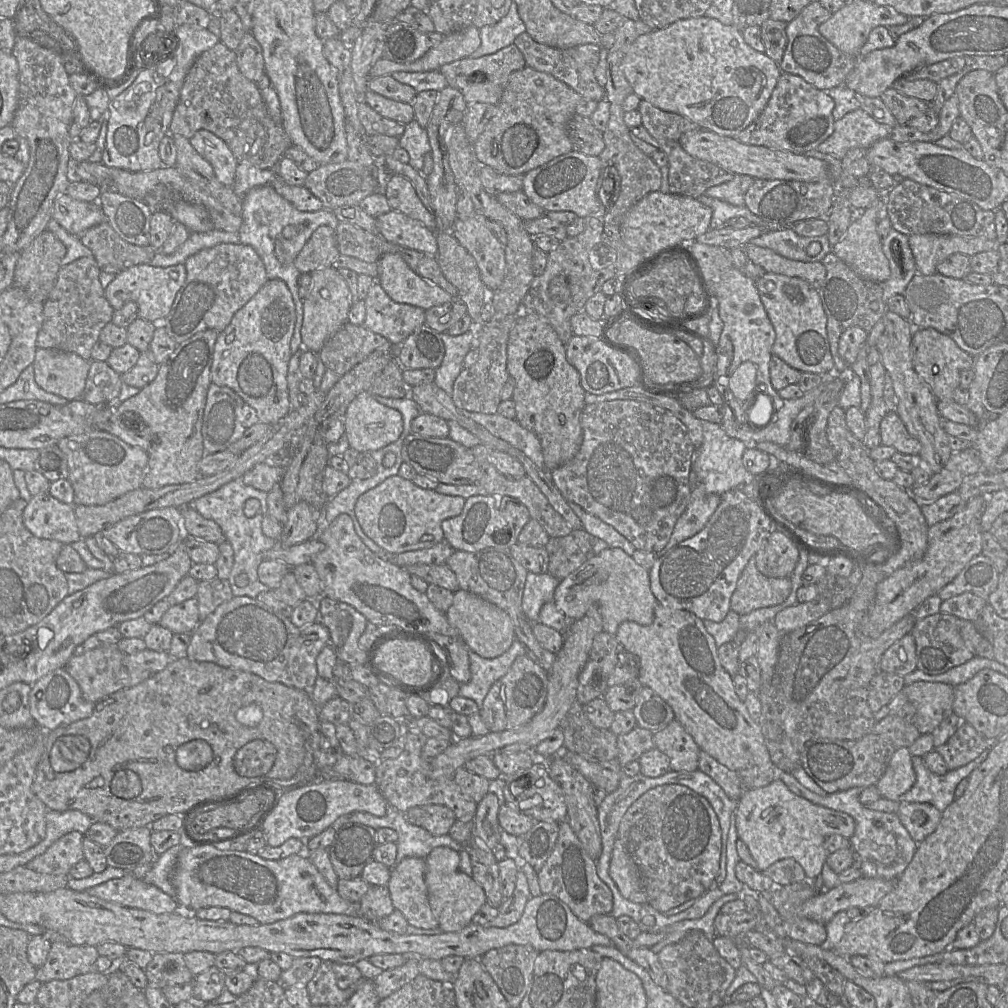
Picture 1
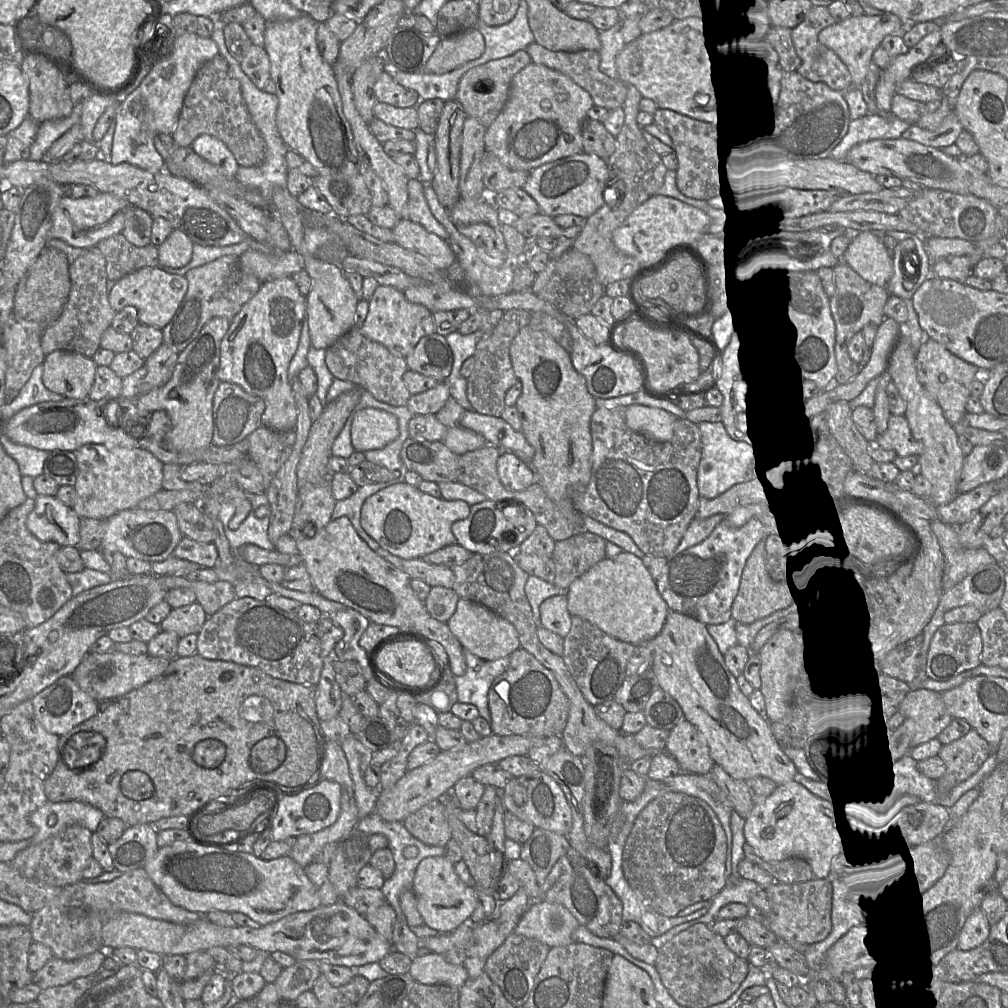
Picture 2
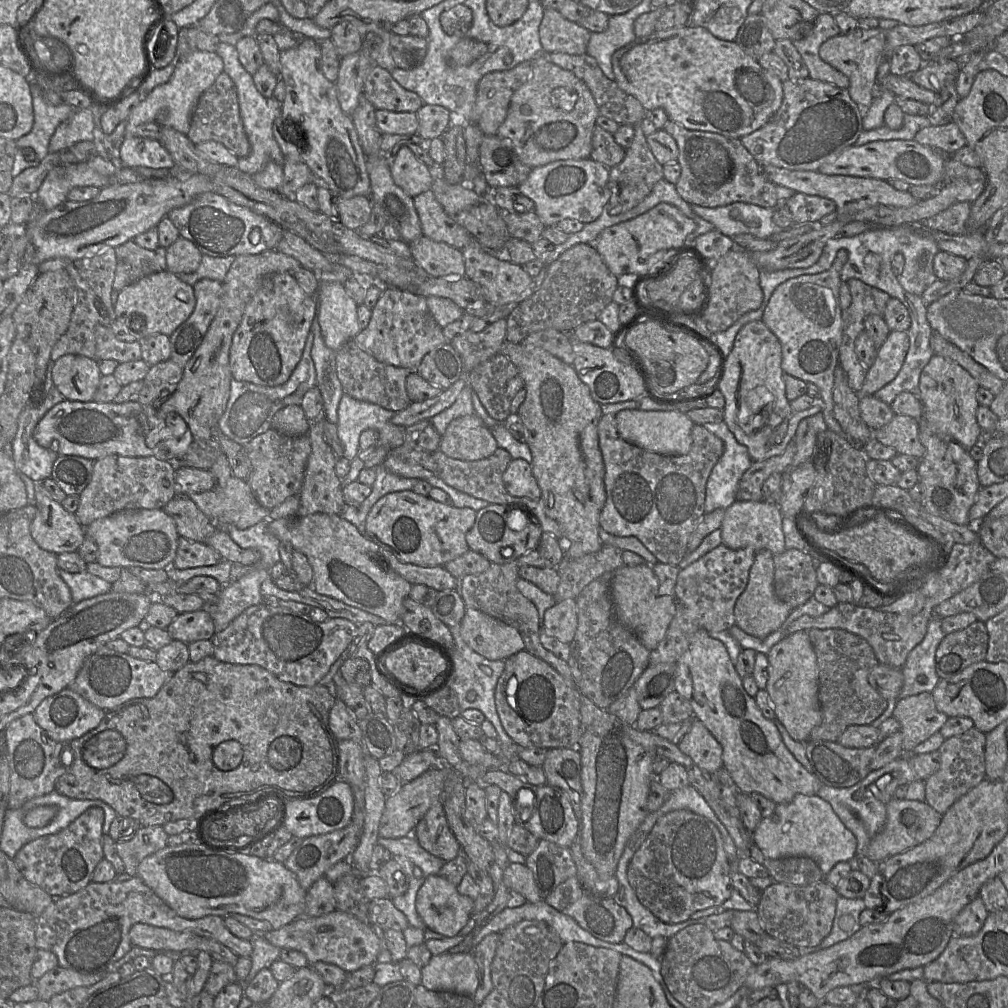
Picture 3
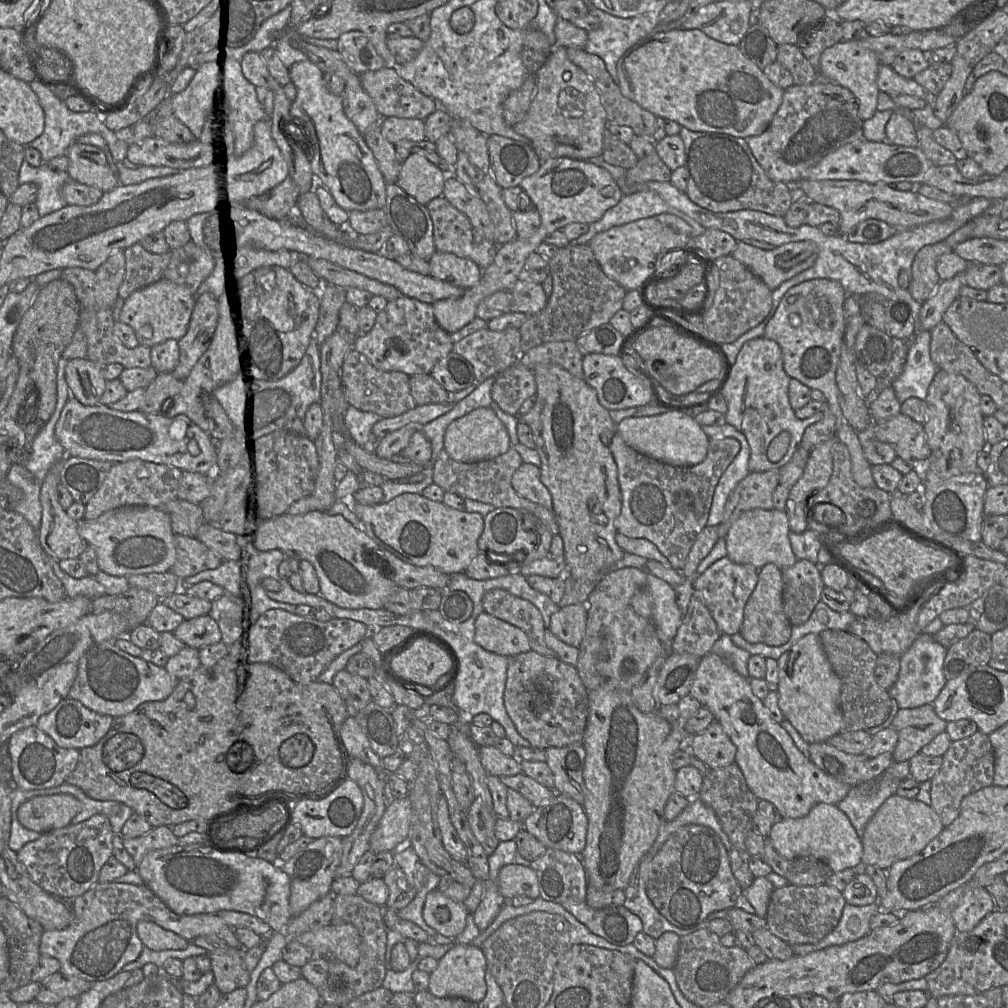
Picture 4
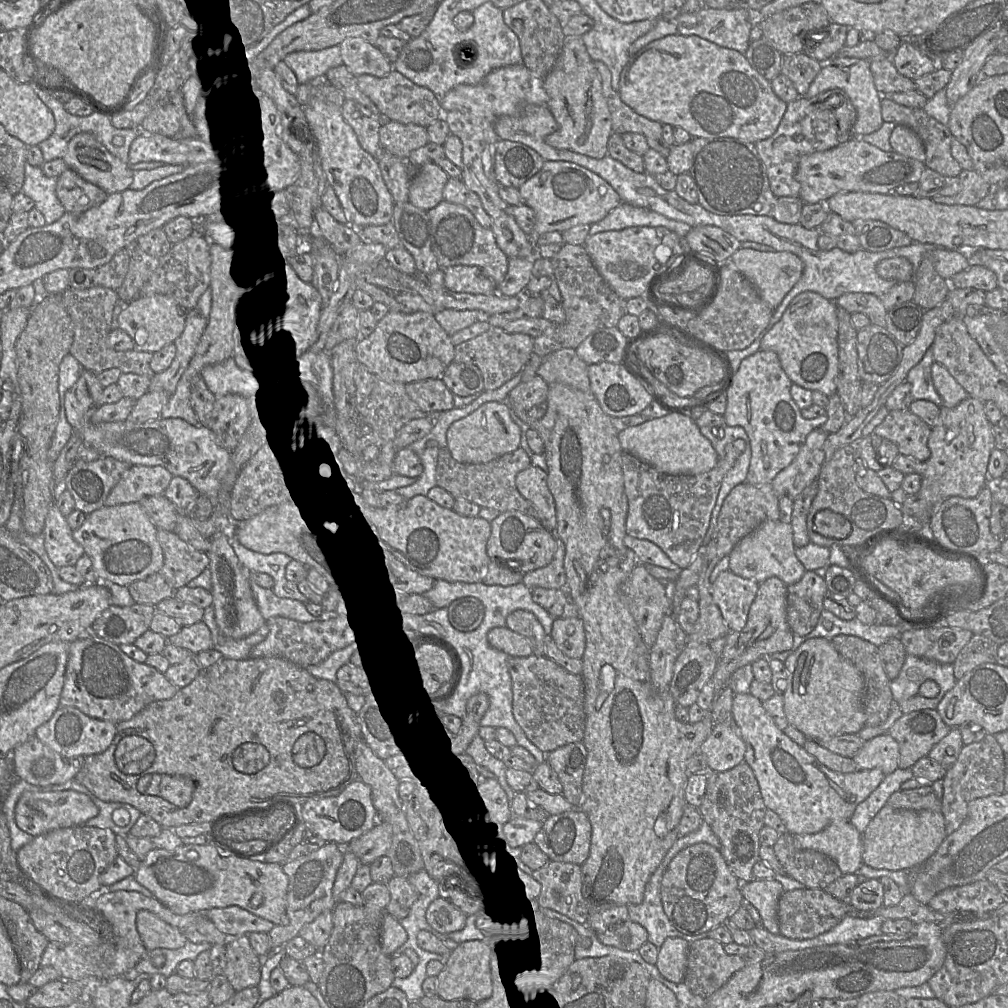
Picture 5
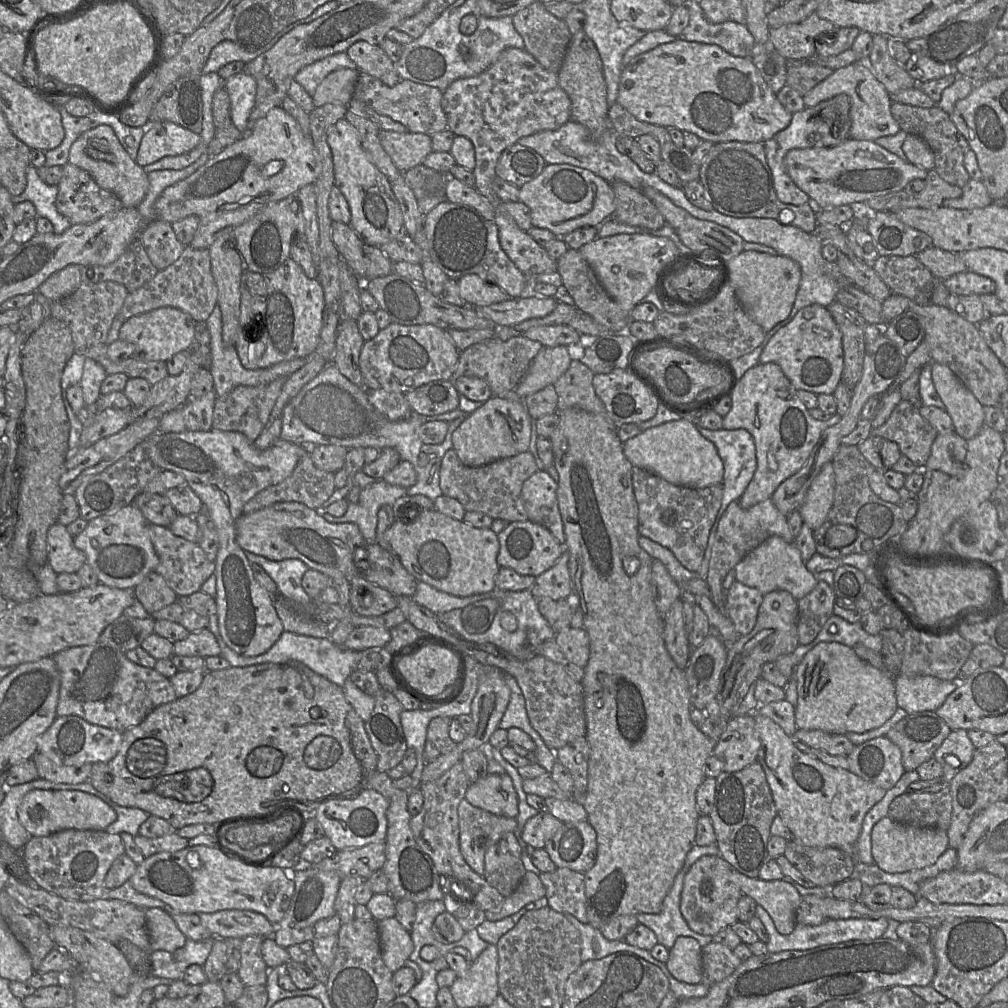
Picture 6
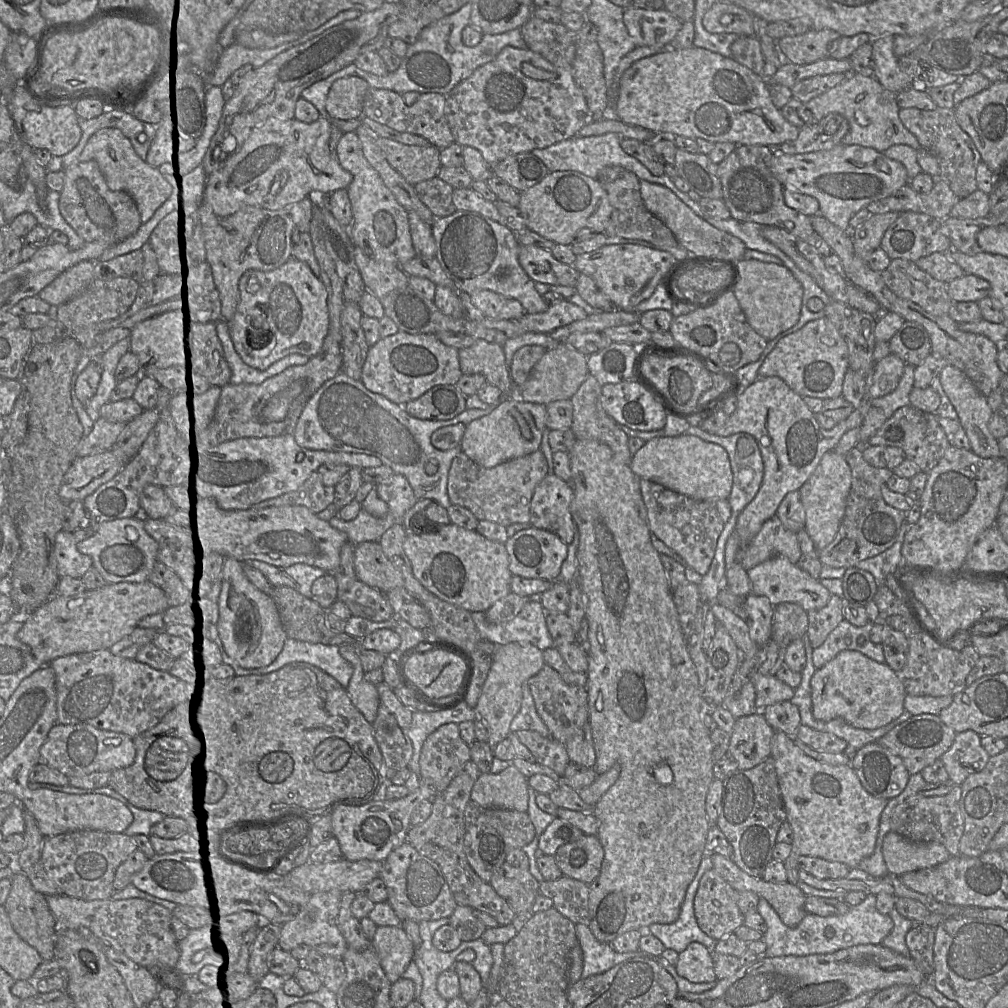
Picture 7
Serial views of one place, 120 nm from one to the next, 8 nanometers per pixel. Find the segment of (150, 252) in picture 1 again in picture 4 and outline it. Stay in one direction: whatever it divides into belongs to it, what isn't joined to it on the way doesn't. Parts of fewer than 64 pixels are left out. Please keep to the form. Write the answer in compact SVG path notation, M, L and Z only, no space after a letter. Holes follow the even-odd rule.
M139 243L123 250L125 255L125 276L118 290L119 298L125 300L134 291L146 287L163 278L168 267L171 251L153 254Z

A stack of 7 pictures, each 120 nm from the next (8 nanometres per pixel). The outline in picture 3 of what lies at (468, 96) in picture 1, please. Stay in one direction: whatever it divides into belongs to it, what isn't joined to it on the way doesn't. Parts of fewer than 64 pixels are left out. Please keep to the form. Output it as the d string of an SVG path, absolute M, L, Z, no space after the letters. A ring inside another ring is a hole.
M524 61L510 70L490 72L477 86L472 122L484 135L496 135L504 122L514 92L530 77L532 62Z

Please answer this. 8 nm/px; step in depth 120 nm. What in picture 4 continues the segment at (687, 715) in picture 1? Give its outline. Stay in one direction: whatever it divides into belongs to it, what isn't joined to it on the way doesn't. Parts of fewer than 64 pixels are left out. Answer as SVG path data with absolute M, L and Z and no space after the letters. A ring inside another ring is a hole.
M710 652L700 659L689 695L714 715L715 721L723 727L736 746L735 764L741 769L746 783L755 797L773 804L782 818L803 818L819 803L837 805L851 790L850 785L826 775L810 758L803 755L782 726L771 719L762 700L752 692L749 680L741 676L720 656Z

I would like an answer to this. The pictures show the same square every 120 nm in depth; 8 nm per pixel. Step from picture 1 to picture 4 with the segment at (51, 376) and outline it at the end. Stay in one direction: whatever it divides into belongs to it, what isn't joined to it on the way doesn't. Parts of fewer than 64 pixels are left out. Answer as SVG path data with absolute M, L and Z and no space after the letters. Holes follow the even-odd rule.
M87 358L72 359L67 362L65 377L71 397L84 406L100 404L106 385L101 366Z

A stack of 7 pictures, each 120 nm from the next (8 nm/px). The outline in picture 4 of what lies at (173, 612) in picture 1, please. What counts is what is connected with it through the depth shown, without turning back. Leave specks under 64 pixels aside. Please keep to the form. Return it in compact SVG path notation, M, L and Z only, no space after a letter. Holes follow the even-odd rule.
M208 614L184 619L172 633L185 646L197 650L221 641L219 628Z

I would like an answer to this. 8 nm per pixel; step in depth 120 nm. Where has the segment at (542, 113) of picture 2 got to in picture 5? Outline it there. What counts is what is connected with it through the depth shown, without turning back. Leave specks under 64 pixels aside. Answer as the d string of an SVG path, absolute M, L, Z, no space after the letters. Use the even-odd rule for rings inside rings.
M581 36L565 38L554 67L543 79L543 87L549 97L546 106L558 125L557 130L546 137L546 143L595 159L606 156L608 139L613 133L611 115L602 94L598 71Z

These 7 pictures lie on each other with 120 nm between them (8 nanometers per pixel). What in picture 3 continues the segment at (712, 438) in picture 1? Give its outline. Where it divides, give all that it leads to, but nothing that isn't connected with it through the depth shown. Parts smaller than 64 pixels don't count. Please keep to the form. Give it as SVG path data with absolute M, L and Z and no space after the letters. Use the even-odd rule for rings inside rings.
M706 423L705 429L720 438L724 451L713 467L706 484L705 512L727 509L736 499L741 477L750 468L752 459L747 447L740 444L726 423Z

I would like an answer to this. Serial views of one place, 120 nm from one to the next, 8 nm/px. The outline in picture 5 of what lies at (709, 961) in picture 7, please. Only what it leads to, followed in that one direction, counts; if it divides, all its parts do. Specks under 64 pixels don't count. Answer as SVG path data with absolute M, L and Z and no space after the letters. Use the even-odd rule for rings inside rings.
M668 937L659 947L655 963L660 973L673 982L683 982L690 943L680 937Z

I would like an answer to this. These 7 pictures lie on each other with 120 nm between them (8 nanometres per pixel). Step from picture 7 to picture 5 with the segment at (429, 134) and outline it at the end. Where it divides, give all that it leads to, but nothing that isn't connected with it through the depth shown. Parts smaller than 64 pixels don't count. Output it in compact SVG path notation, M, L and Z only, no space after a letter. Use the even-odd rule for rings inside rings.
M394 68L385 77L365 74L357 76L356 79L359 89L376 105L384 121L415 124L426 128L442 117L440 97L428 88L413 83Z

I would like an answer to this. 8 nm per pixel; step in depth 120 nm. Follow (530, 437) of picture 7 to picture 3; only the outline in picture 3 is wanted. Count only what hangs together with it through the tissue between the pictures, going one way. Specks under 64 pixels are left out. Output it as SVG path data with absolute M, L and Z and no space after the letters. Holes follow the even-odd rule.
M476 414L451 421L439 446L447 456L465 461L487 458L497 448L490 428Z

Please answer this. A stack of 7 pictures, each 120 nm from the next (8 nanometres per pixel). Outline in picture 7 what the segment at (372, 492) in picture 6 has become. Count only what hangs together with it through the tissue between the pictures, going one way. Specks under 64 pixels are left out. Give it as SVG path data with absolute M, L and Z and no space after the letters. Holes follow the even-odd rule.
M361 508L353 520L345 521L333 517L329 524L347 534L349 542L359 544L362 542L379 542L384 532L395 524L395 518L391 515L391 511L379 518Z

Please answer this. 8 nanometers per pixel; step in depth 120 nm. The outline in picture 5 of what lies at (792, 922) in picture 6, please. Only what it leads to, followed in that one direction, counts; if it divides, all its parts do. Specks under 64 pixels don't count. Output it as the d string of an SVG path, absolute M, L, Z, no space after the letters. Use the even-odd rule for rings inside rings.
M754 879L748 883L741 883L743 899L751 903L761 916L761 925L774 935L780 934L777 917L778 901L784 893L783 886L775 879Z

